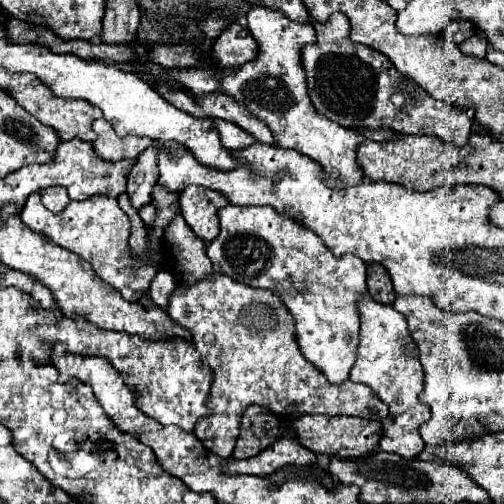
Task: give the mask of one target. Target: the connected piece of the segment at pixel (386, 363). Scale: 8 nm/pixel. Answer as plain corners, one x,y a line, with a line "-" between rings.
369,294
359,300
361,312
361,342
359,356
351,370
351,380
369,386
381,402
389,406
389,416
381,420
383,432
379,440
379,448
383,452
399,454
401,458
417,458
425,448
419,426
431,418
431,410
427,404
419,400
423,392
423,366
419,362
419,350
407,330
407,320
403,314
393,310
391,306
383,306
375,302

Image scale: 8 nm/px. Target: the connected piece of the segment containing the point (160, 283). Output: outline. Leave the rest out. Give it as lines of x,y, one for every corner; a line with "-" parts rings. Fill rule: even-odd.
161,270
161,272
157,274
157,278
153,278
153,282
151,282
149,298
153,300
155,306
159,306
159,308
167,308
169,298
171,298
171,294
175,292
175,286
177,286
177,284
175,284
173,274

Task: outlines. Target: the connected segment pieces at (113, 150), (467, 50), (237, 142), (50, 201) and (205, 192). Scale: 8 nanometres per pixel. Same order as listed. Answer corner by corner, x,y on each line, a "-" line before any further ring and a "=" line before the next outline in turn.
103,118
93,122
93,130
97,132
97,140
93,142
95,152
103,160
109,160
109,162
117,162
117,160
125,160
125,158
135,160
141,154
141,150
145,150
151,144
157,144
149,138
139,138
139,136
121,138
115,134
115,130
109,126
109,122
=
475,34
475,36
471,36
469,40
465,40
459,48
461,48
461,52
463,54
471,54
471,56
479,56
479,58
483,58
485,56
485,52
487,52
487,38
483,36
483,34
=
215,120
215,128
221,134
223,146
229,148
229,150
243,150
243,148
249,148
255,142
255,138
249,132
241,130
239,126
229,124
225,120
=
49,188
49,190
41,190
39,194
43,196
43,206
55,214
59,214
69,204
69,196
65,188
=
187,186
181,192
181,214
201,240
217,238
219,234
217,210
227,204
229,200
217,190
209,190
201,186

